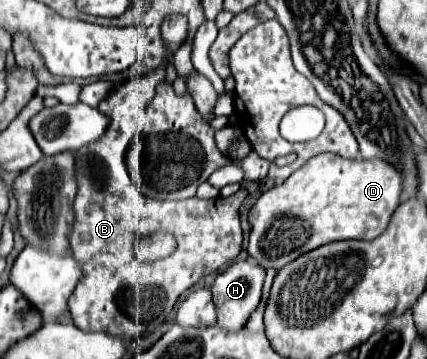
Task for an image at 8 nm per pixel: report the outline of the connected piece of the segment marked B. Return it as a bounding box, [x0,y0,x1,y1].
[68,16,246,338]

